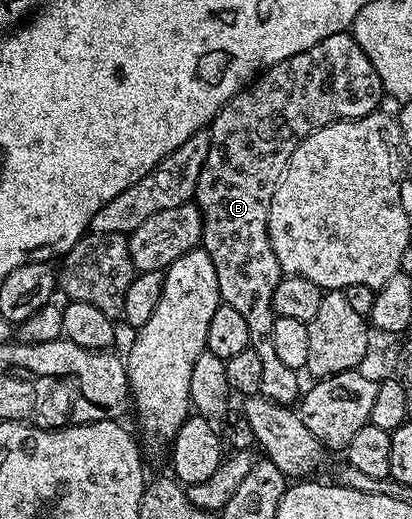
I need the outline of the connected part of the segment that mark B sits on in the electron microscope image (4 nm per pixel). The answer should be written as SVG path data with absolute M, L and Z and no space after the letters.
M349 32L337 33L328 35L328 39L316 43L316 47L308 47L308 51L292 55L259 73L246 88L238 90L238 94L214 116L208 126L210 150L193 196L198 210L202 212L201 248L212 259L212 267L216 267L221 304L233 307L243 317L244 323L248 323L250 348L260 355L260 394L279 405L290 407L299 400L300 373L281 362L276 355L276 346L272 344L275 318L272 295L284 276L270 242L272 195L282 182L286 165L299 141L320 127L331 125L333 121L351 121L375 112L381 106L378 105L381 101L384 101L384 94L376 67L368 63L368 55L360 51L360 45L353 35Z

